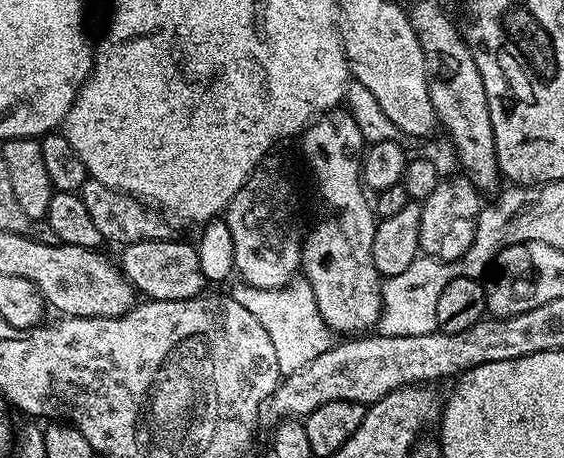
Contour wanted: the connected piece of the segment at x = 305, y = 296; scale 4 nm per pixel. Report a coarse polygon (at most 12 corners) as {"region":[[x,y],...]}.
{"region":[[306,279],[277,289],[242,280],[230,296],[261,323],[278,370],[334,346]]}

